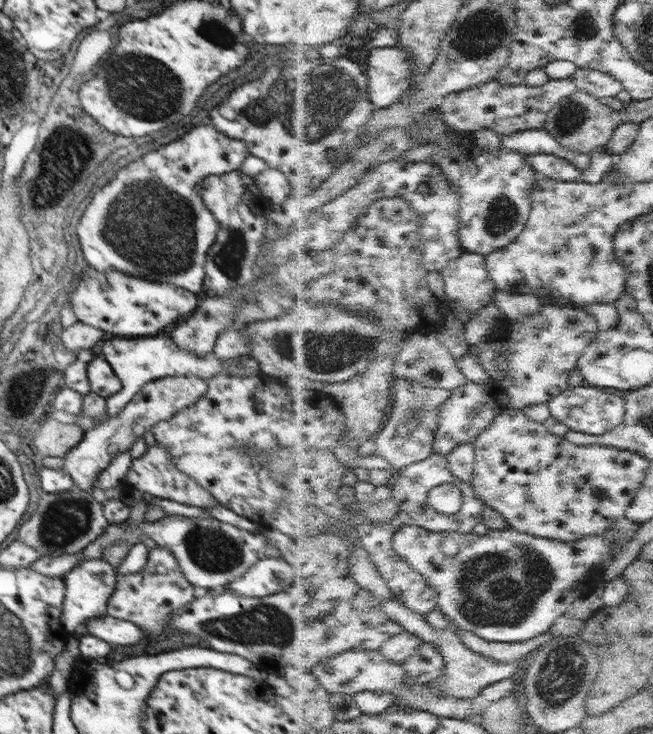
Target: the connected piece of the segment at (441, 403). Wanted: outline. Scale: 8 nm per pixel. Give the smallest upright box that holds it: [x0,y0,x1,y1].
[376,378,452,470]

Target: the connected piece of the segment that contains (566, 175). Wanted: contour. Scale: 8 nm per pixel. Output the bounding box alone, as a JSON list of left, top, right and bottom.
[529,153,584,181]

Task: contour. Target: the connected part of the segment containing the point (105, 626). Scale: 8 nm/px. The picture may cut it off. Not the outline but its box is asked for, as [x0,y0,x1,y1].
[84,614,148,644]

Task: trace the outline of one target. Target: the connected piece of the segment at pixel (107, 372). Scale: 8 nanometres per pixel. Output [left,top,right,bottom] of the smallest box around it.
[87,352,122,399]

